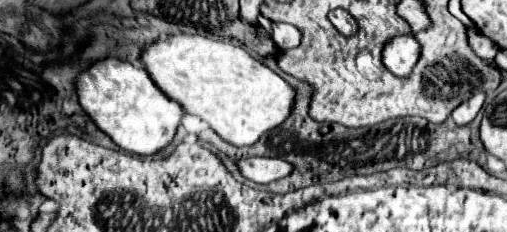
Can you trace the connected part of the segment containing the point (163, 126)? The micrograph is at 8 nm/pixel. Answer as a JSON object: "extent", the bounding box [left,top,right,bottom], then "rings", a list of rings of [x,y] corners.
{"extent":[76,59,184,155],"rings":[[[102,59],[78,75],[76,89],[82,109],[118,147],[136,155],[154,155],[166,149],[184,117],[180,103],[170,99],[154,85],[146,69],[134,67],[122,59]]]}

